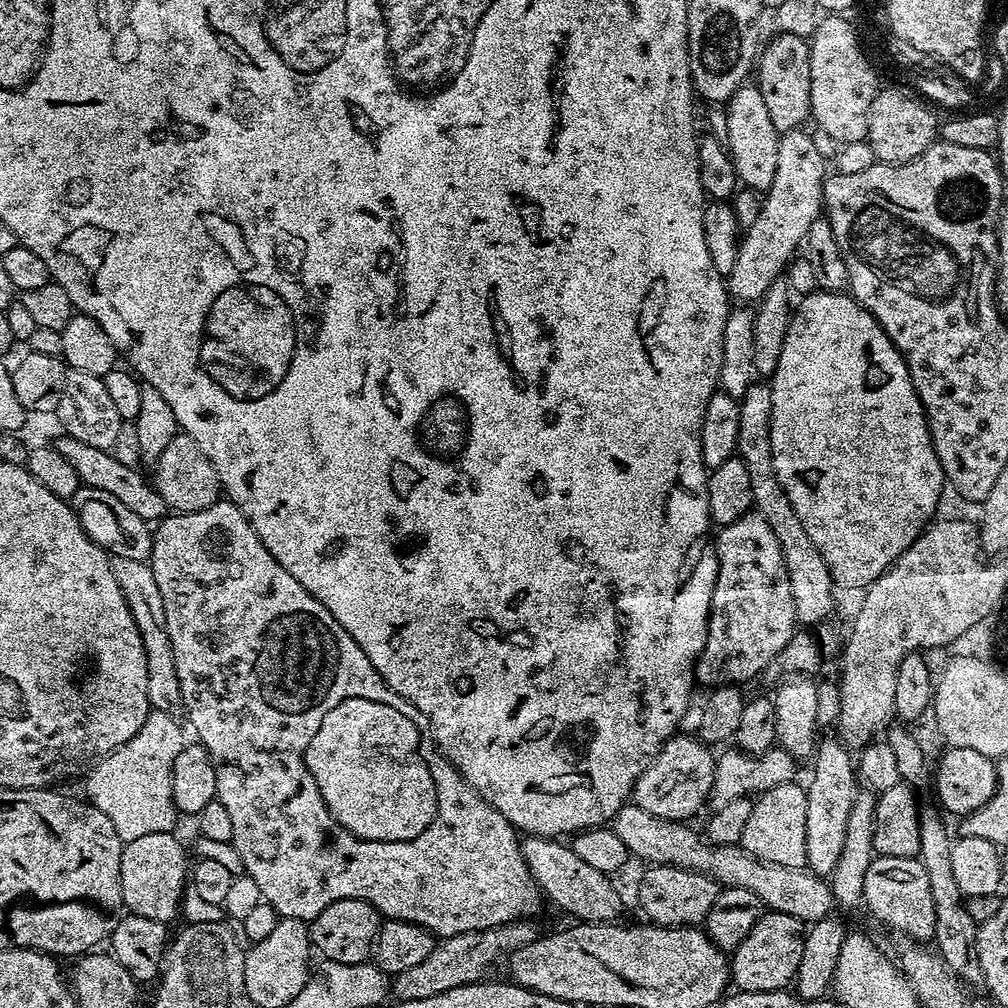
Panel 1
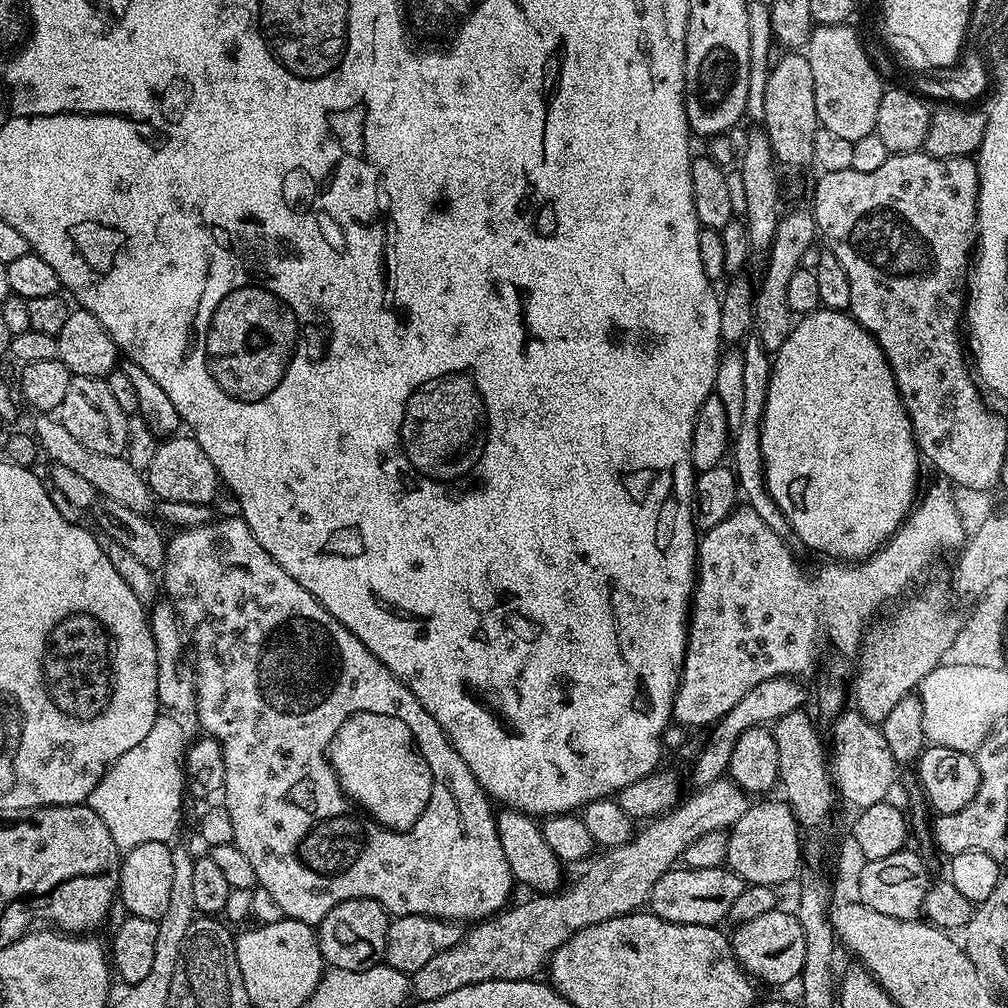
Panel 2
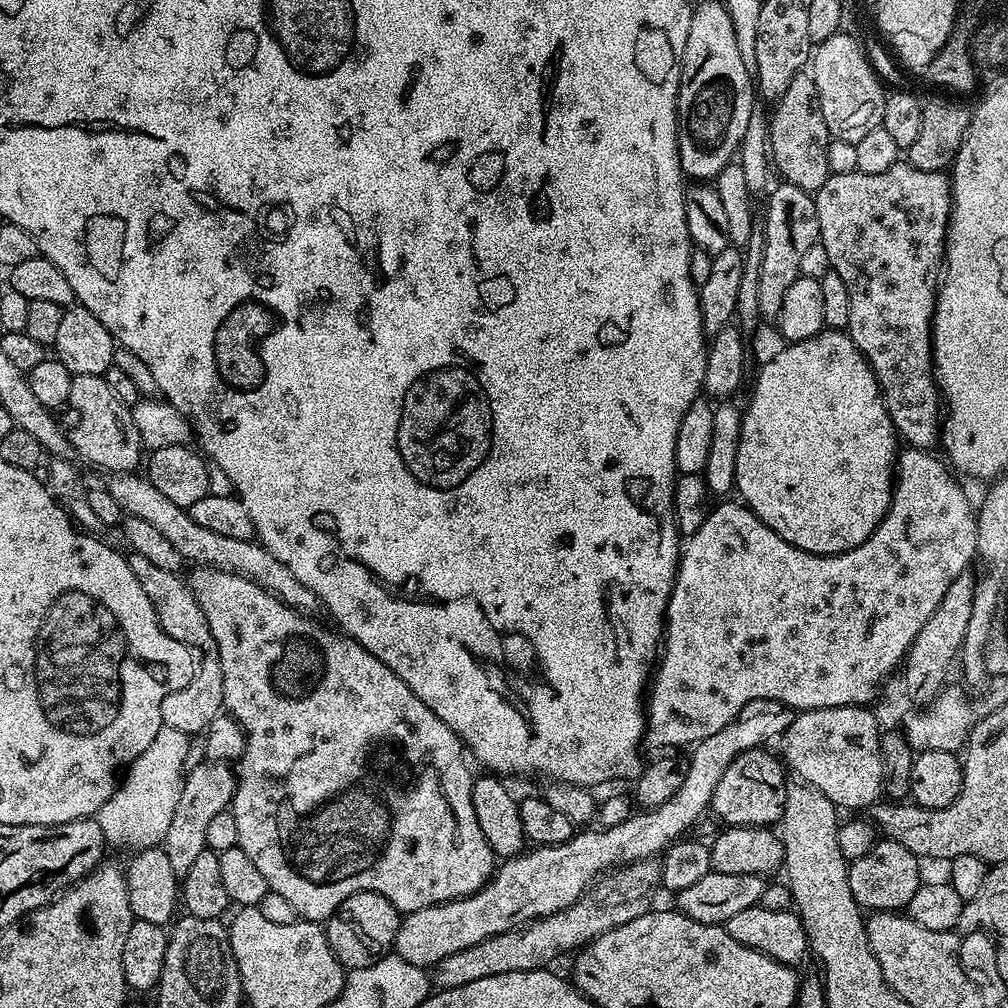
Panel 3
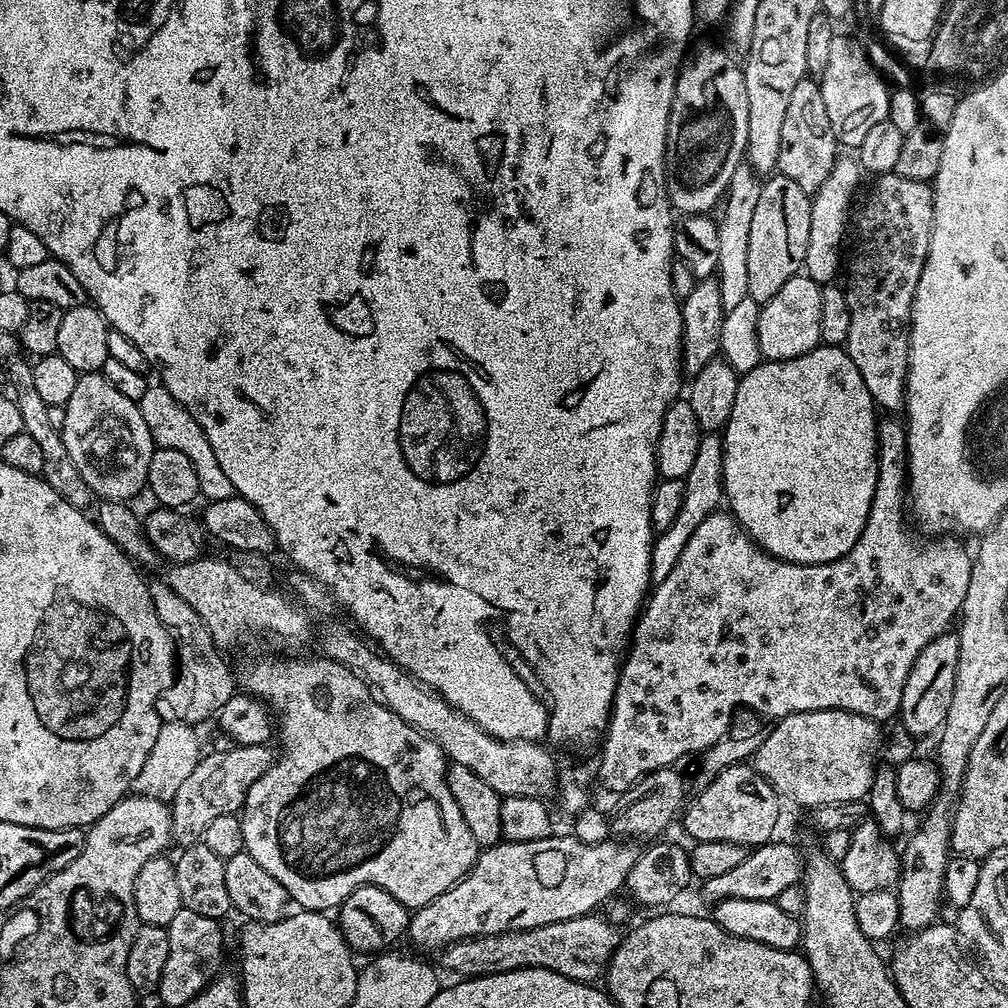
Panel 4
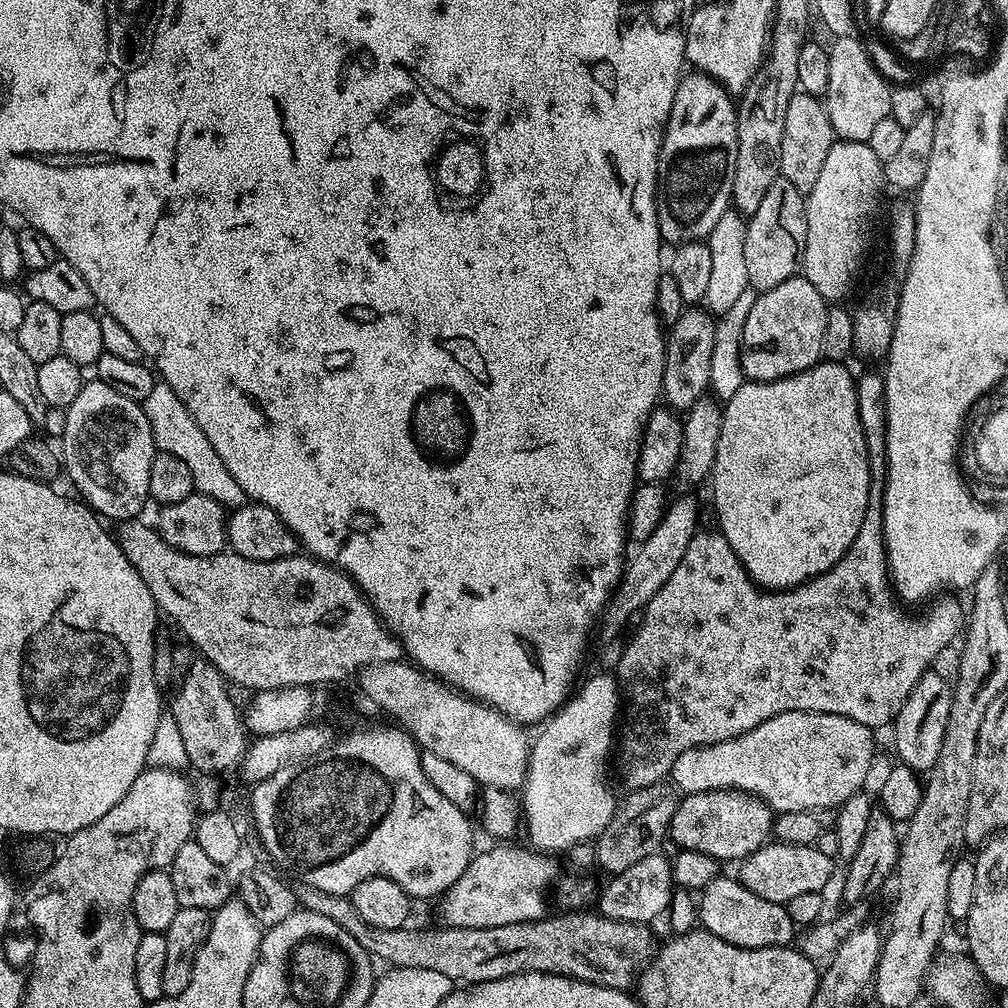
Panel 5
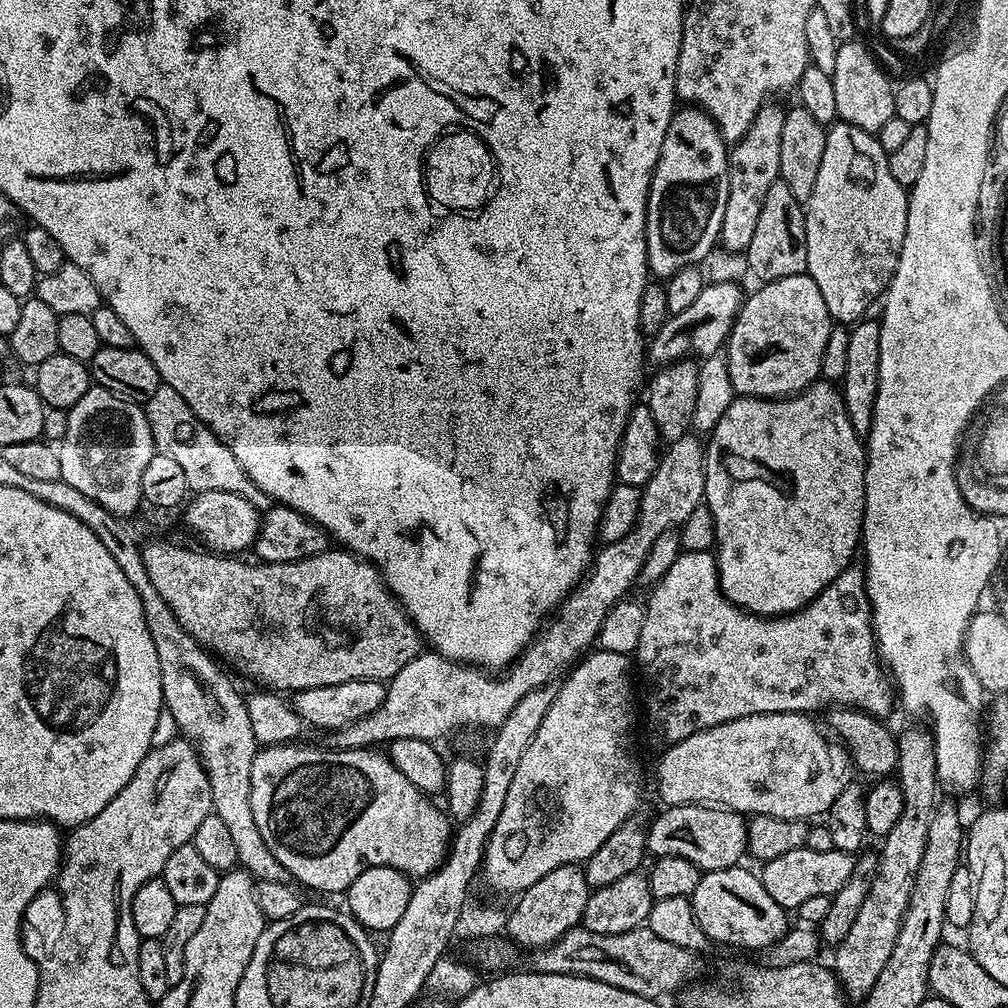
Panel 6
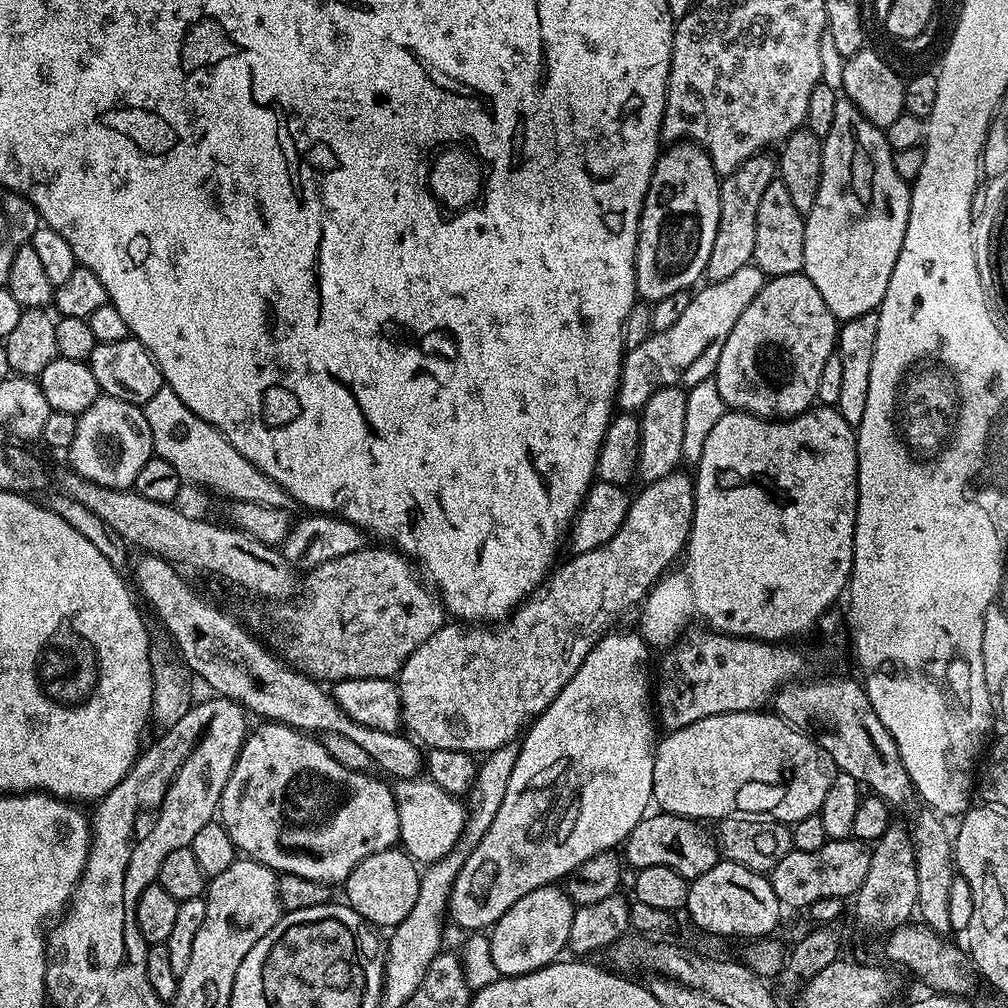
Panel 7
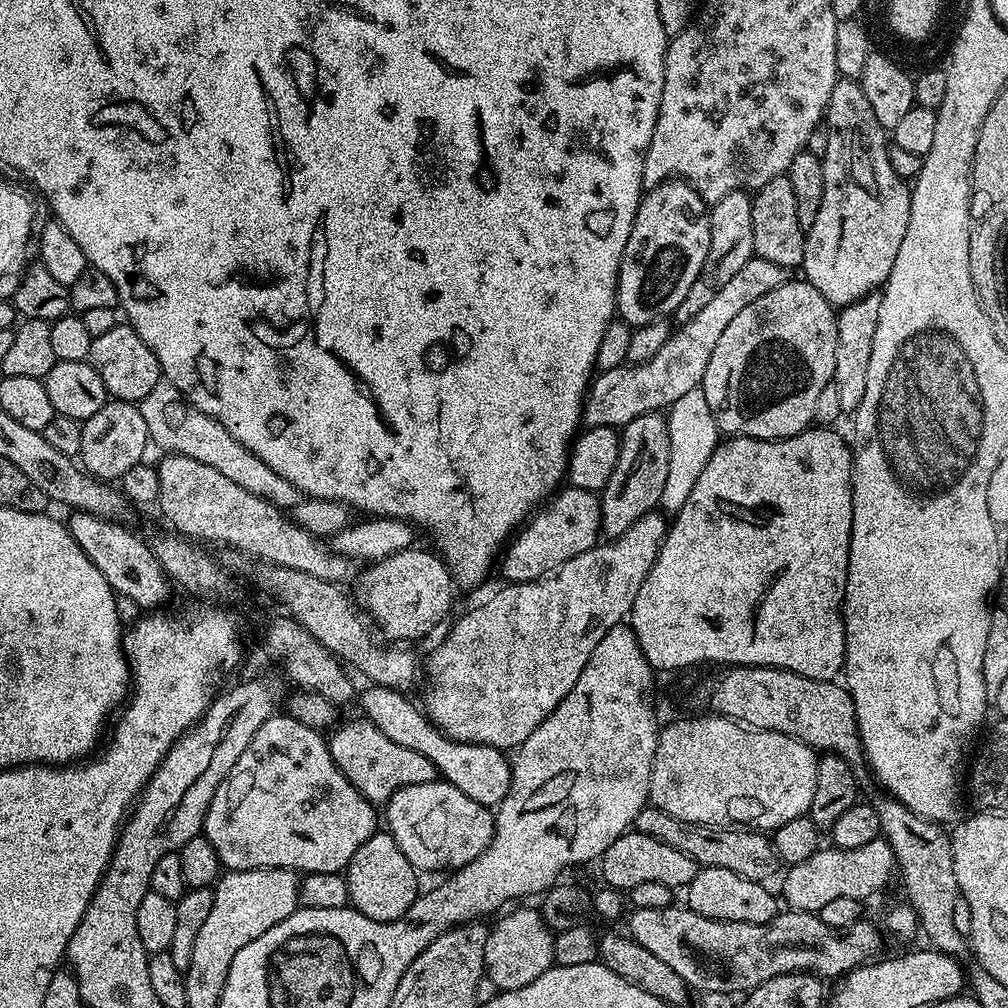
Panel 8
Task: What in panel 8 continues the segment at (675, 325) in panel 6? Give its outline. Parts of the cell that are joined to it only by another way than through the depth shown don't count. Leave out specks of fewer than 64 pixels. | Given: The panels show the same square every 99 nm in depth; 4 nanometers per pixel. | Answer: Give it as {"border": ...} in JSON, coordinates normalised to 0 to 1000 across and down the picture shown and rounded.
{"border":[[[747,253],[746,258],[740,260],[740,264],[736,264],[736,268],[732,268],[732,272],[728,272],[728,276],[724,276],[724,280],[720,280],[720,284],[716,284],[716,288],[703,302],[696,304],[696,308],[692,308],[692,312],[688,312],[688,315],[685,315],[685,319],[674,322],[668,328],[661,343],[657,343],[657,347],[653,347],[653,351],[649,351],[649,355],[645,355],[639,361],[620,360],[616,364],[595,369],[588,376],[583,383],[583,392],[579,398],[578,424],[601,423],[617,427],[622,421],[629,419],[629,415],[641,413],[645,409],[662,407],[669,399],[673,399],[673,395],[677,395],[677,391],[695,384],[698,380],[700,363],[704,363],[704,351],[708,351],[708,343],[712,343],[712,335],[716,335],[720,323],[724,323],[724,319],[728,319],[728,314],[735,308],[740,308],[740,304],[744,304],[744,300],[752,300],[752,296],[756,296],[756,292],[764,292],[764,288],[768,288],[773,282],[778,282],[782,277],[784,277],[783,267],[772,264],[768,260],[760,260],[760,256],[755,254]]]}

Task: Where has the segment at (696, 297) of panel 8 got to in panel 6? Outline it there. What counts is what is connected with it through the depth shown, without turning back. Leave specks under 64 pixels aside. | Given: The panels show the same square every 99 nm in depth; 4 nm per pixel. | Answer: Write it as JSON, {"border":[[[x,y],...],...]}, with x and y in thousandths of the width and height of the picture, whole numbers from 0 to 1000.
{"border":[[[760,101],[752,109],[744,129],[735,139],[725,144],[722,152],[722,191],[720,209],[716,211],[716,228],[712,239],[719,250],[741,251],[748,237],[748,227],[752,225],[752,215],[756,213],[756,200],[760,200],[760,188],[774,178],[776,161],[776,121],[780,110],[774,101]]]}

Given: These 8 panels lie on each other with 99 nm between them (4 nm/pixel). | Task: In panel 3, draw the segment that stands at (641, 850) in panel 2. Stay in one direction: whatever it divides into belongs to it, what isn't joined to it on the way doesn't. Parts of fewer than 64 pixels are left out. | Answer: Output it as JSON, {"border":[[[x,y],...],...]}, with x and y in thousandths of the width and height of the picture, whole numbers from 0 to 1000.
{"border":[[[654,852],[630,853],[628,857],[612,860],[594,870],[583,884],[576,887],[574,893],[562,899],[562,903],[539,909],[537,913],[530,913],[508,925],[482,931],[474,935],[474,938],[462,938],[462,942],[454,942],[454,946],[446,946],[446,950],[438,950],[431,961],[432,979],[437,982],[453,980],[462,978],[462,974],[474,974],[474,970],[486,970],[490,966],[528,964],[547,957],[544,955],[551,948],[574,942],[590,929],[601,927],[601,923],[621,919],[621,915],[629,915],[629,911],[648,904],[647,892],[651,889],[651,881],[655,880]]]}

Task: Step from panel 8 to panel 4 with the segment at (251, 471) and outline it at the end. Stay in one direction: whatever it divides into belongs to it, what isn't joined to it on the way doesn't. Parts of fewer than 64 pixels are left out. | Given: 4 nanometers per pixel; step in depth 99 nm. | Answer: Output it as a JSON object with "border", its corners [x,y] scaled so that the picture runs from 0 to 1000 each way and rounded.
{"border":[[[148,380],[145,391],[141,391],[138,397],[139,410],[145,419],[145,427],[149,427],[151,438],[155,444],[164,444],[165,446],[177,446],[192,458],[194,467],[198,469],[198,483],[203,497],[220,496],[234,491],[232,478],[224,474],[224,469],[216,459],[216,453],[212,451],[212,445],[208,443],[208,435],[200,431],[200,423],[188,415],[186,407],[169,391],[169,387],[163,385],[162,380]]]}

